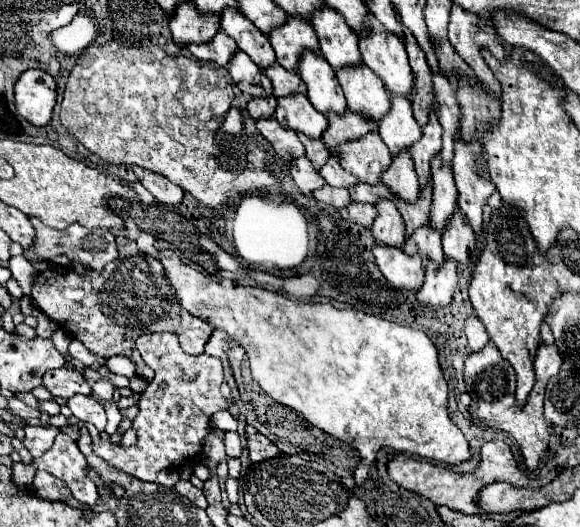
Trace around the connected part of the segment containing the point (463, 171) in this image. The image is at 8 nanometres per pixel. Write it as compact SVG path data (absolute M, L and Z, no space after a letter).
M458 136L452 162L452 172L458 188L458 206L476 236L482 234L482 206L486 204L486 198L496 190L490 180L484 180L476 174L474 166L478 162L482 162L482 146L478 140L464 144Z

